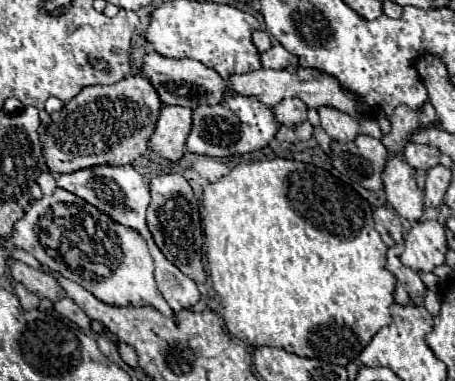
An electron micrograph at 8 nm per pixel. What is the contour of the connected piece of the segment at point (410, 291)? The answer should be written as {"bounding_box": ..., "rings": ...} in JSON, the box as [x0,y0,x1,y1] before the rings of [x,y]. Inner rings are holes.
{"bounding_box":[386,245,426,305],"rings":[[[394,245],[394,247],[388,249],[388,263],[386,263],[386,267],[388,267],[388,271],[396,273],[396,277],[398,277],[394,299],[400,305],[424,305],[426,285],[422,283],[418,271],[406,269],[400,263],[402,251],[404,251],[402,245]]]}

